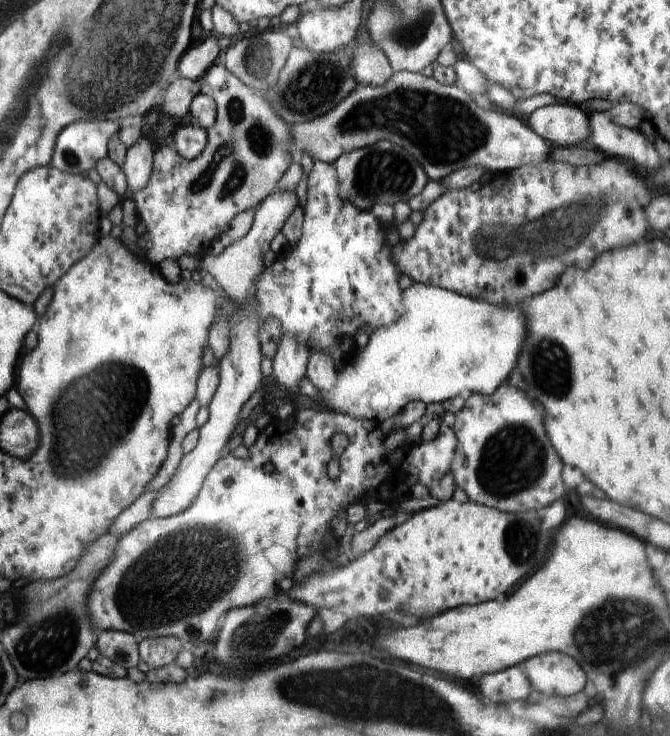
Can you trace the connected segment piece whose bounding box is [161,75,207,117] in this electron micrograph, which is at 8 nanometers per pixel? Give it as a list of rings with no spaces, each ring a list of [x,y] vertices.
[[[176,75],[175,79],[170,82],[167,89],[163,93],[161,100],[162,110],[172,116],[184,117],[189,112],[192,99],[198,94],[204,94],[207,91],[201,80],[190,80],[182,76]]]

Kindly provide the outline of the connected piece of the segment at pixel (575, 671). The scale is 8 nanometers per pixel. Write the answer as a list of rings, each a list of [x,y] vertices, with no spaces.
[[[547,652],[525,660],[523,666],[532,690],[539,694],[566,697],[588,688],[583,668],[567,654]]]

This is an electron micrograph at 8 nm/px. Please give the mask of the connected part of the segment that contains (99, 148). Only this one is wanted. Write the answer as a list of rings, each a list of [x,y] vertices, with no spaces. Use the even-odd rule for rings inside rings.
[[[78,121],[69,124],[60,132],[56,140],[56,150],[53,151],[51,165],[60,172],[73,175],[87,174],[96,167],[98,162],[109,156],[109,142],[120,131],[120,121]]]

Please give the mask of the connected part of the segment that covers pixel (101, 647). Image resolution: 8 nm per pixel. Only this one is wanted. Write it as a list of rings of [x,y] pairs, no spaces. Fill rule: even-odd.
[[[98,631],[95,646],[100,655],[120,663],[124,668],[138,666],[139,643],[133,634],[124,631]]]

